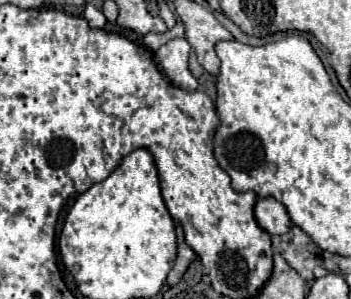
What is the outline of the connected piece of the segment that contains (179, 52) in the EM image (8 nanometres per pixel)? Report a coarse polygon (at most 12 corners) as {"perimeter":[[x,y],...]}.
{"perimeter":[[167,41],[155,61],[183,89],[195,89],[197,79],[187,67],[189,43]]}

